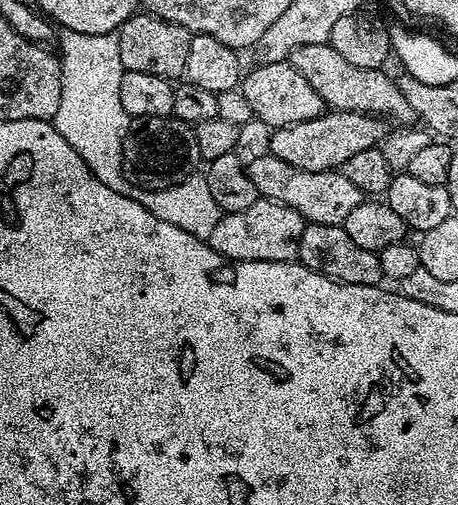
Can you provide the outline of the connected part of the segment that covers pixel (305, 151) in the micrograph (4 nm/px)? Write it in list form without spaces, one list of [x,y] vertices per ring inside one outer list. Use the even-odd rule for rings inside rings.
[[[322,111],[321,115],[307,122],[295,122],[291,126],[274,128],[268,133],[268,155],[283,158],[290,166],[312,172],[332,172],[340,169],[355,154],[376,148],[385,137],[387,124],[384,119],[367,116],[363,112]]]

